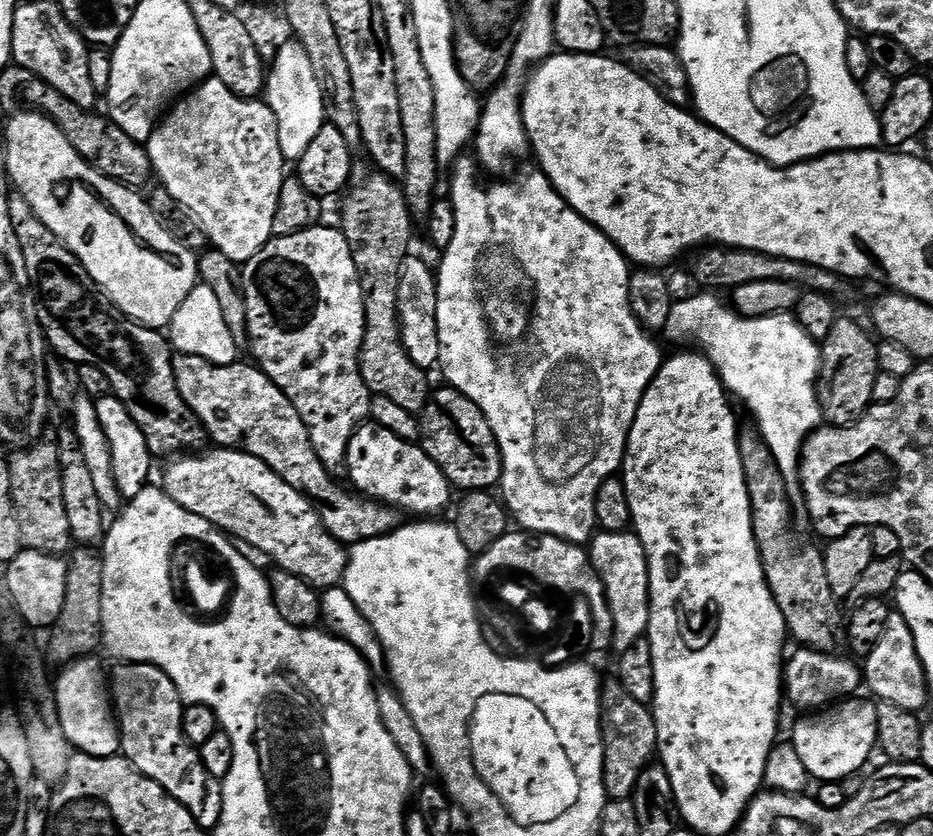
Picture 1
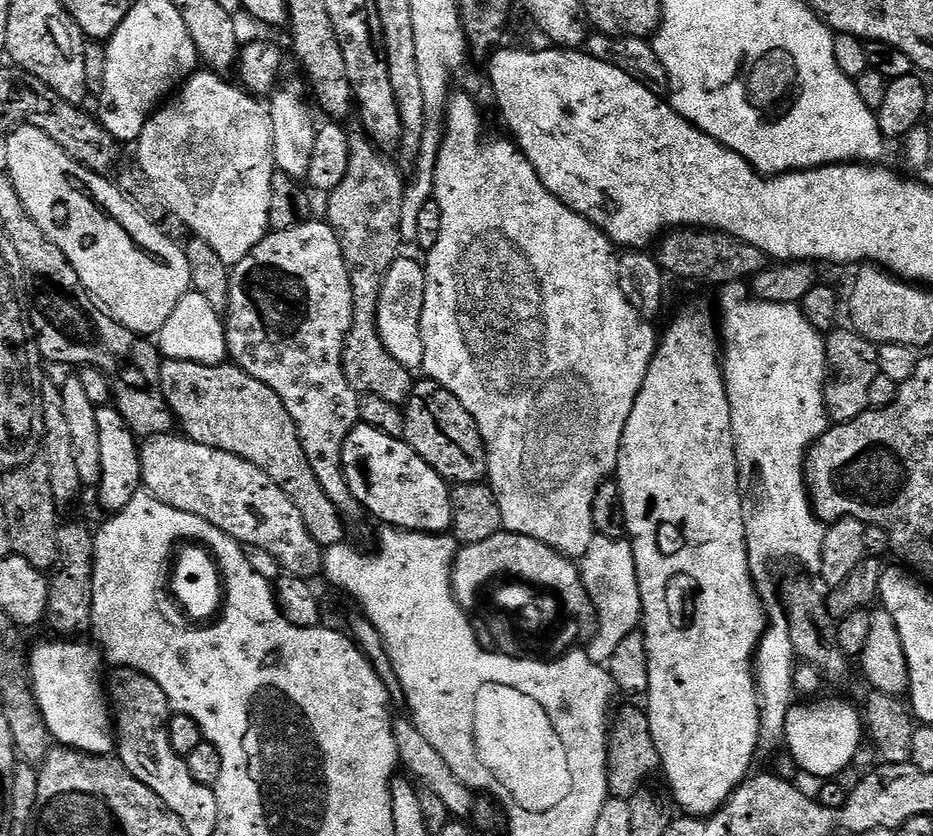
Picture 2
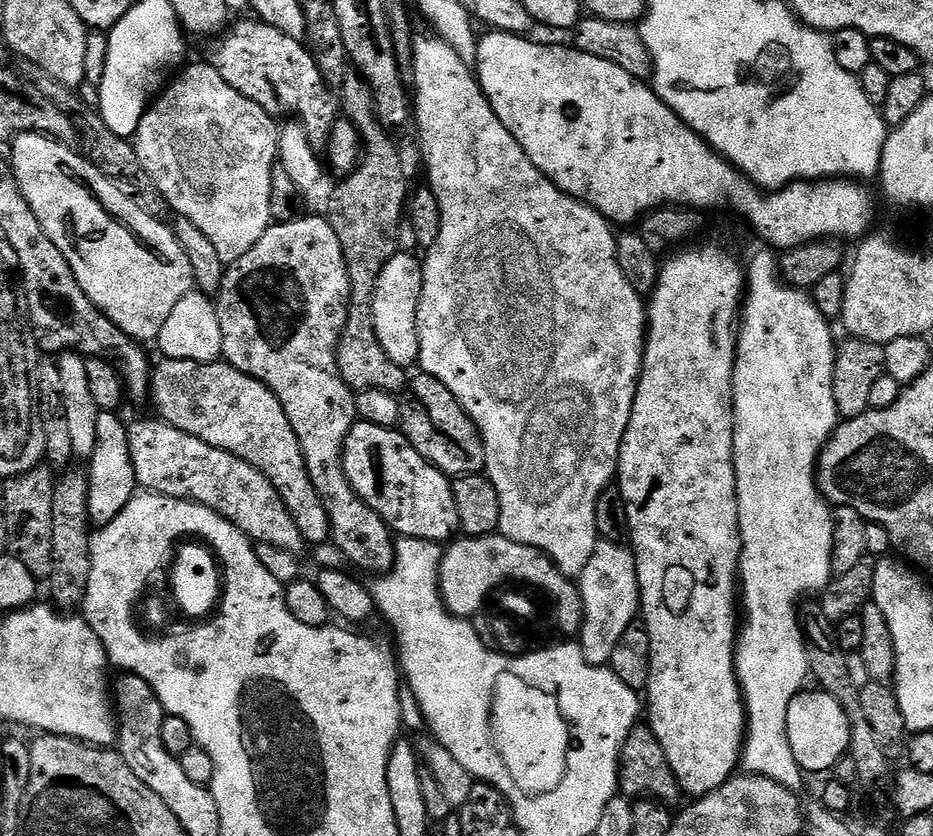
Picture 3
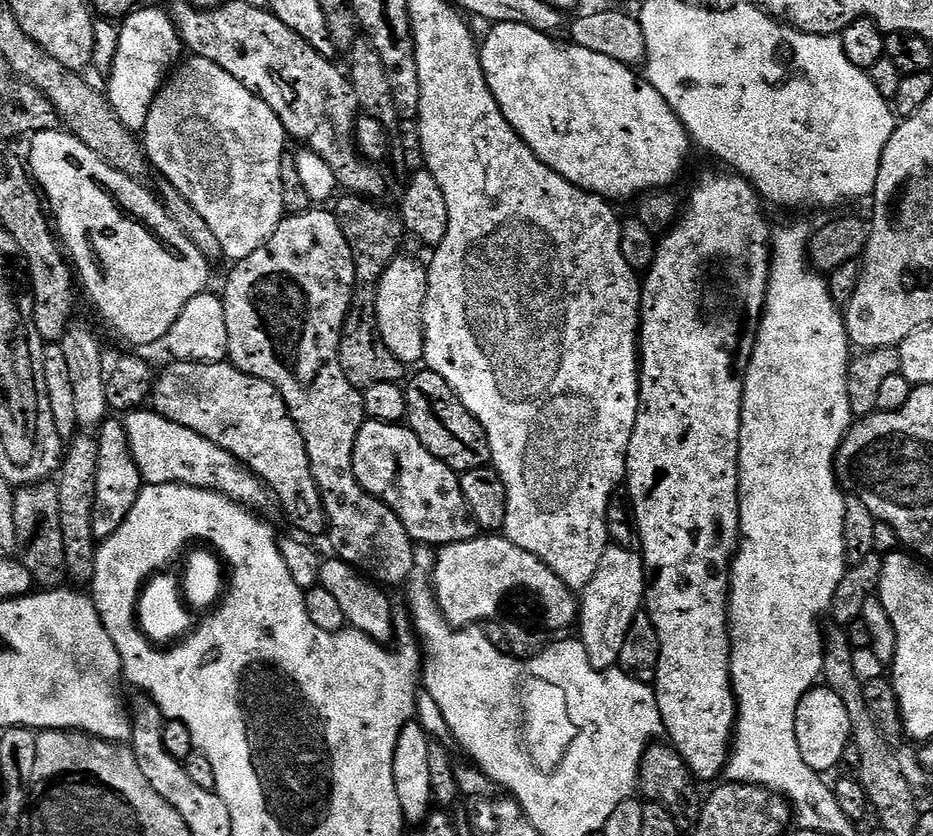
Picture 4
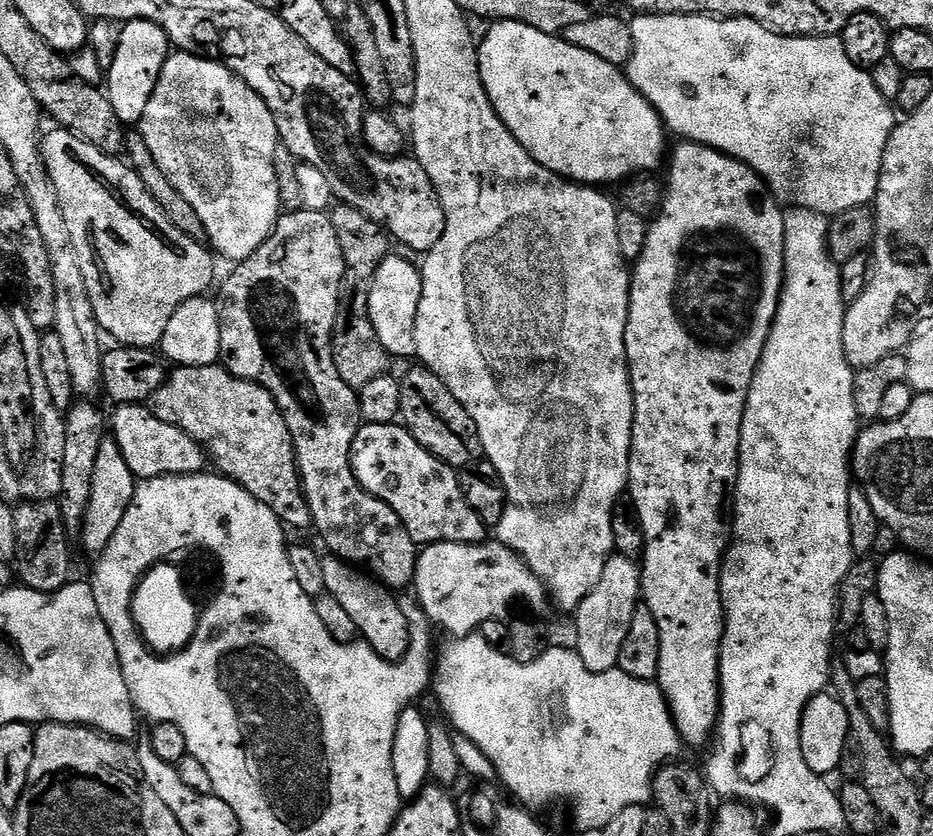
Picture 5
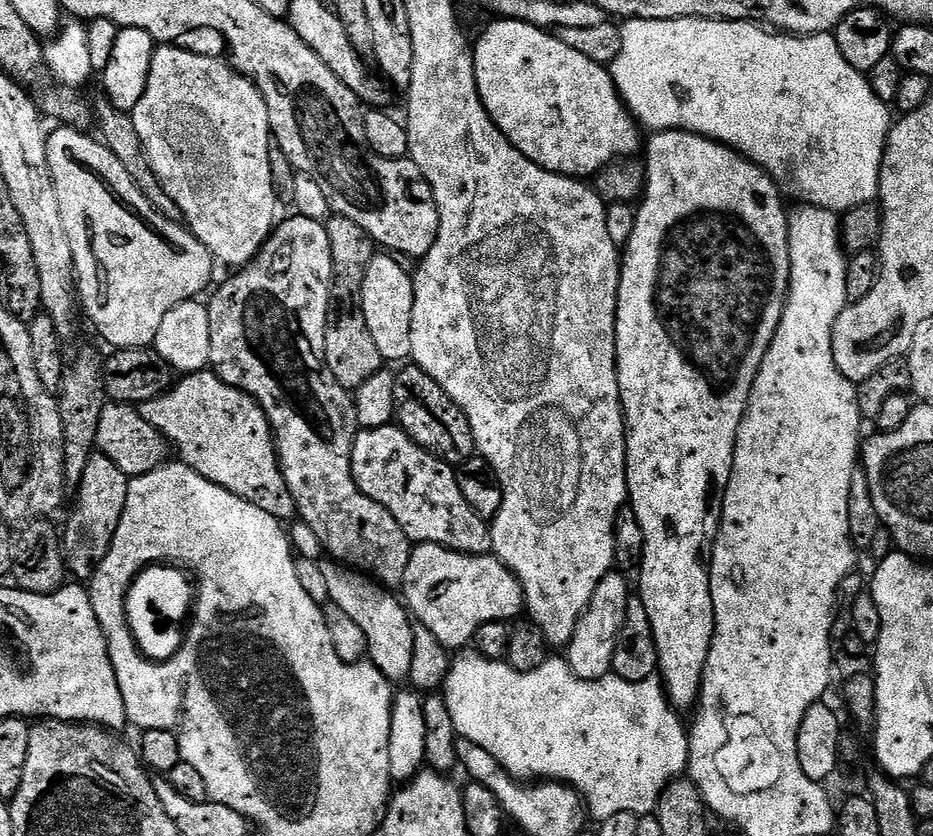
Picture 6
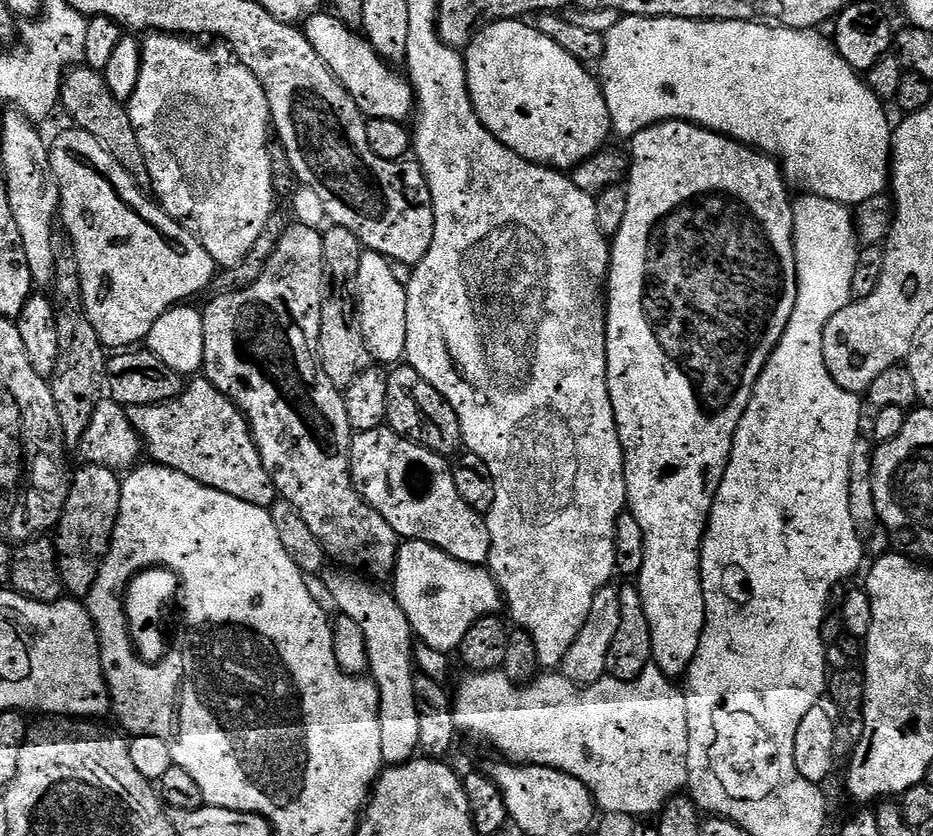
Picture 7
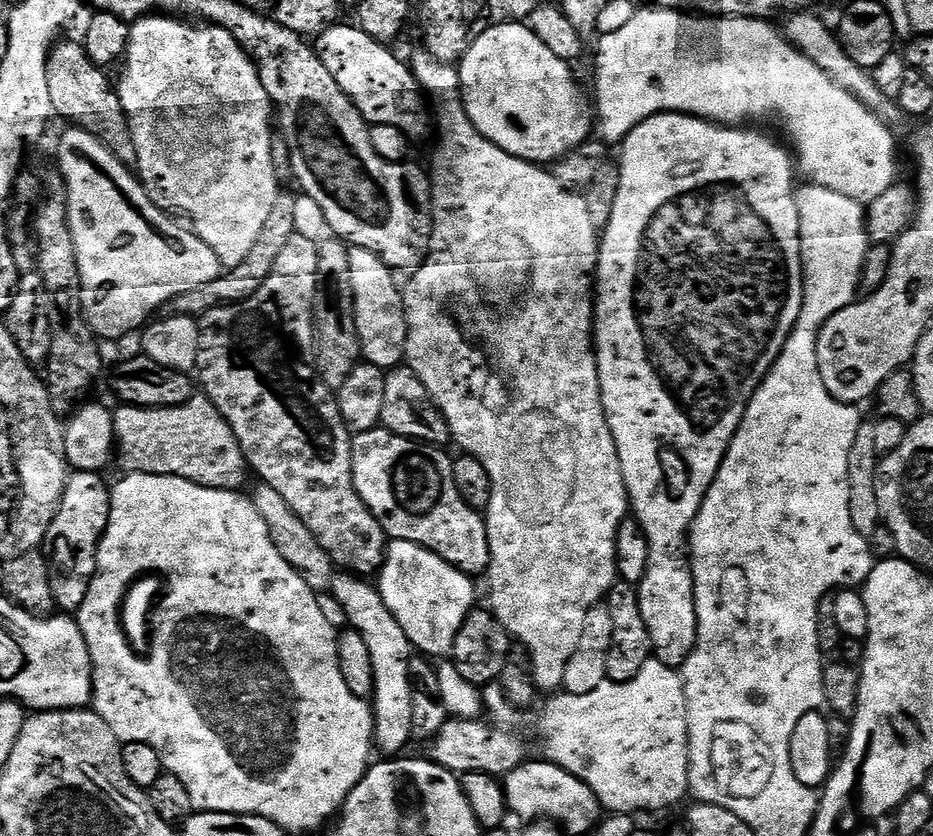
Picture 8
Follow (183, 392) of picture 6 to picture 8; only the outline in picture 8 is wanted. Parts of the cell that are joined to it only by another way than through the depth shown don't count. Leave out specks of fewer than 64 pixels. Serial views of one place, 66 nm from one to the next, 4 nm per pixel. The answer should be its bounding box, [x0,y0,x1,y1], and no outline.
[112,394,250,489]

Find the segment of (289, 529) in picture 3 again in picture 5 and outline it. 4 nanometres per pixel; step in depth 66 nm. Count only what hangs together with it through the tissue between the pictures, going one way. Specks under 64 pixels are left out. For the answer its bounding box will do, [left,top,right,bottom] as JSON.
[110,404,206,480]

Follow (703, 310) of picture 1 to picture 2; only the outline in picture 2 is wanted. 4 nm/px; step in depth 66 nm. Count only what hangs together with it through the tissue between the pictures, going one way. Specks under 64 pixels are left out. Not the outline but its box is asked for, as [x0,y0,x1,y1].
[722,297,830,570]

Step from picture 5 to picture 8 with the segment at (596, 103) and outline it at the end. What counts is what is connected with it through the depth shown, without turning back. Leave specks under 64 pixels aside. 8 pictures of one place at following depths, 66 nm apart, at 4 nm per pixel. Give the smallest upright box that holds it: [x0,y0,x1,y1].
[458,22,594,166]

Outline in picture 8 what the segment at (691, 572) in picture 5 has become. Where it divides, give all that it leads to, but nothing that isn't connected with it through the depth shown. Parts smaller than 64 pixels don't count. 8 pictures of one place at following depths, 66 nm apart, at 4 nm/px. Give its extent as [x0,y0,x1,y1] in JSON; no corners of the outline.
[596,112,804,670]

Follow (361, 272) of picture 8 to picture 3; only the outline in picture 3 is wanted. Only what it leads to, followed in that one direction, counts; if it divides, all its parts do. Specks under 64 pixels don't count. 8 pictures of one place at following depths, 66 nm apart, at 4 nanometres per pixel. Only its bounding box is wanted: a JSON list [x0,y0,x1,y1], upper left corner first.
[370,250,423,366]

